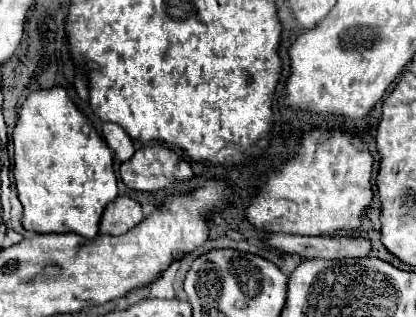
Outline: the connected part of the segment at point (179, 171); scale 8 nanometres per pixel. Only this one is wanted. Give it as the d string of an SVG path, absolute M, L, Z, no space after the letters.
M162 145L140 147L120 167L120 179L124 185L138 191L160 191L172 181L190 179L192 175L190 163Z

